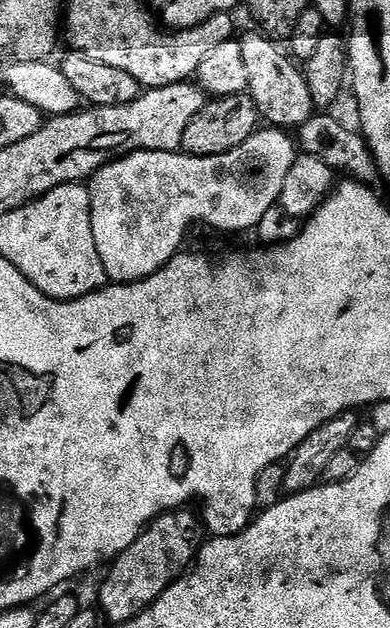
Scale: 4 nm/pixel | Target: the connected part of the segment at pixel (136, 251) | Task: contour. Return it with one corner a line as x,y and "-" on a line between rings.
261,128
253,134
239,148
231,148
231,152
219,156
195,156
184,152
172,150
140,150
129,154
125,158
119,158
116,162
107,164
101,171
94,174
88,183
87,189
91,200
91,232
95,232
95,248
99,248
99,260
103,260
106,279
113,284
124,284
126,282
141,282
147,276
159,272
176,254
182,249
185,237
189,234
192,226
210,226
213,230
226,230
229,234
237,234
240,230
256,231
259,220
263,220
264,214
281,201
283,184
287,180
287,171
291,164
295,164
299,146
286,131
280,128

